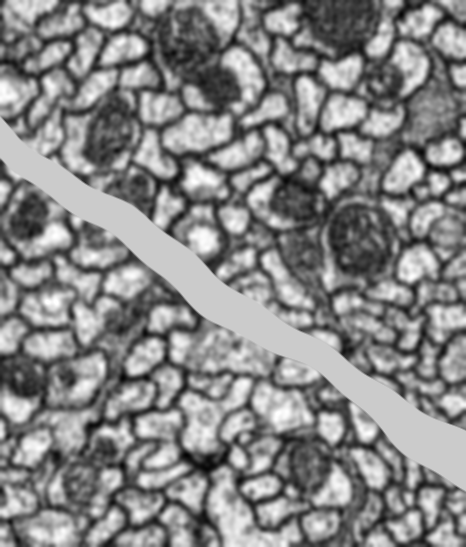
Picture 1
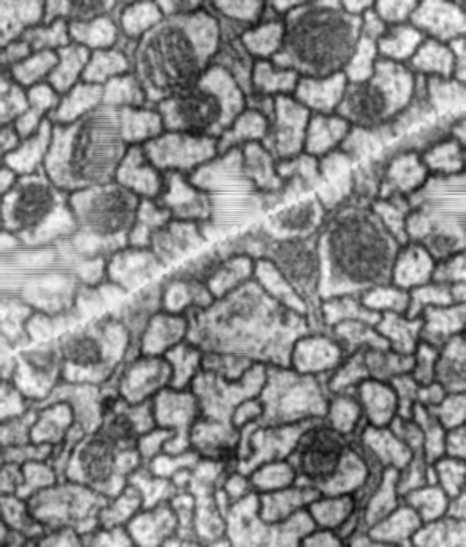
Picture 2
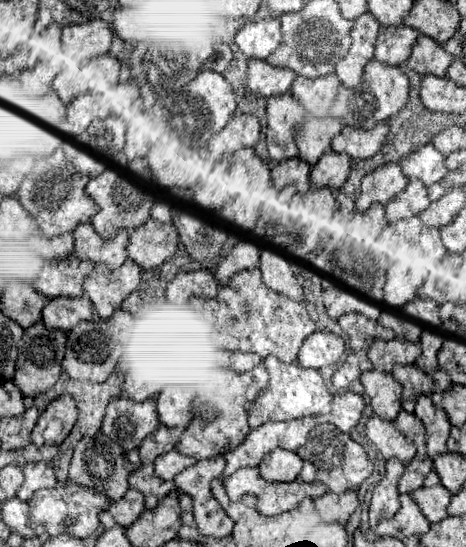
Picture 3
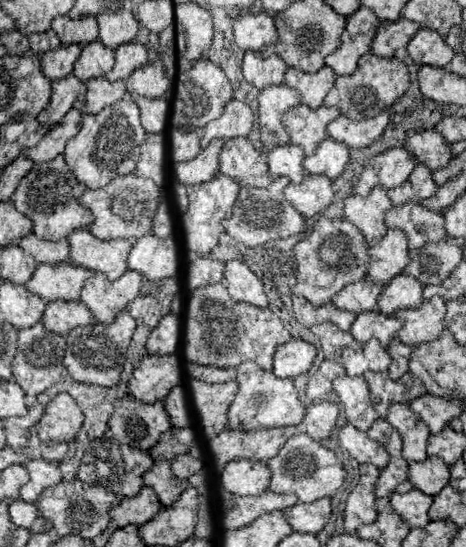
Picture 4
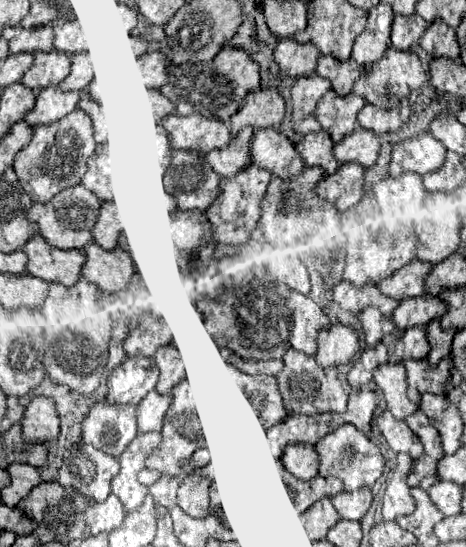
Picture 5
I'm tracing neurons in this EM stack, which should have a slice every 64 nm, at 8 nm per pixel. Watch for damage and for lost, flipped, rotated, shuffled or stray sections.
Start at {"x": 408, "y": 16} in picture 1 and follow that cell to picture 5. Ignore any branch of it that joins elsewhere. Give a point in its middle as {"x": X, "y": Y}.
{"x": 405, "y": 32}

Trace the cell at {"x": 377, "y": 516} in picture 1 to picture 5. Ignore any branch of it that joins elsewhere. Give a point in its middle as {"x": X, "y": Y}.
{"x": 397, "y": 501}

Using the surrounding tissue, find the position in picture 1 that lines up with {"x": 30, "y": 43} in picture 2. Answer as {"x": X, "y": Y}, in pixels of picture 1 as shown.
{"x": 43, "y": 30}

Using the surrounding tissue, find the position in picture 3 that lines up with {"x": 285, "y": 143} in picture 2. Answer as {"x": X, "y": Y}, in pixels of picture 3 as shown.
{"x": 278, "y": 151}

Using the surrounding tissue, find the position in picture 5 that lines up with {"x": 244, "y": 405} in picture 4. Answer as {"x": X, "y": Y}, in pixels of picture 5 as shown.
{"x": 294, "y": 392}

